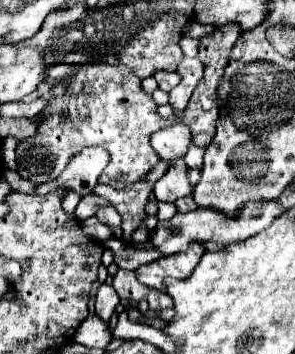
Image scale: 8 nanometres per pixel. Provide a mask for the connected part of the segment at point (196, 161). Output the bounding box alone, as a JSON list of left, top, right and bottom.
[184,142,204,168]

